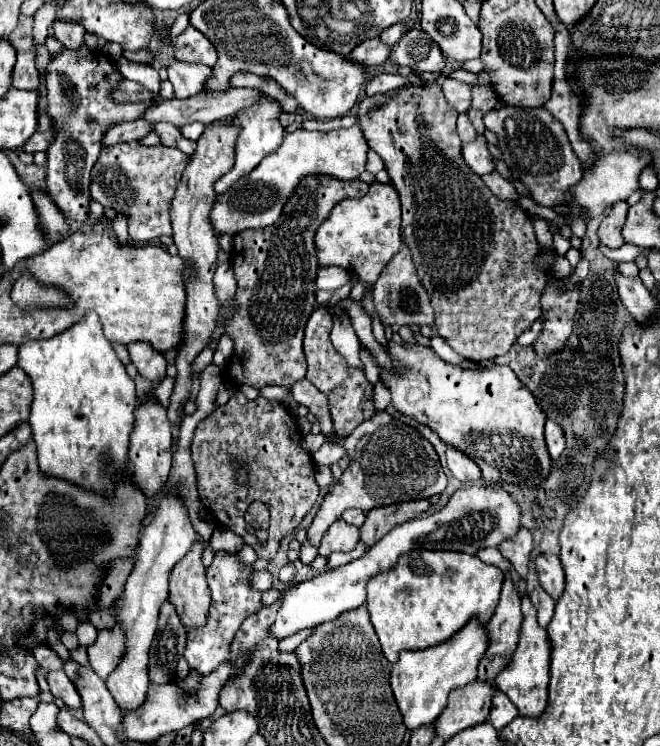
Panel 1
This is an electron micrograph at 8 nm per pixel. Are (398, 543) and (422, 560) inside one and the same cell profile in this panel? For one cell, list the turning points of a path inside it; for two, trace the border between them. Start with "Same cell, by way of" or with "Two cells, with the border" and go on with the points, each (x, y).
Two cells, with the border (376, 576), (378, 573), (394, 567), (400, 555), (408, 551), (425, 549), (461, 552)

